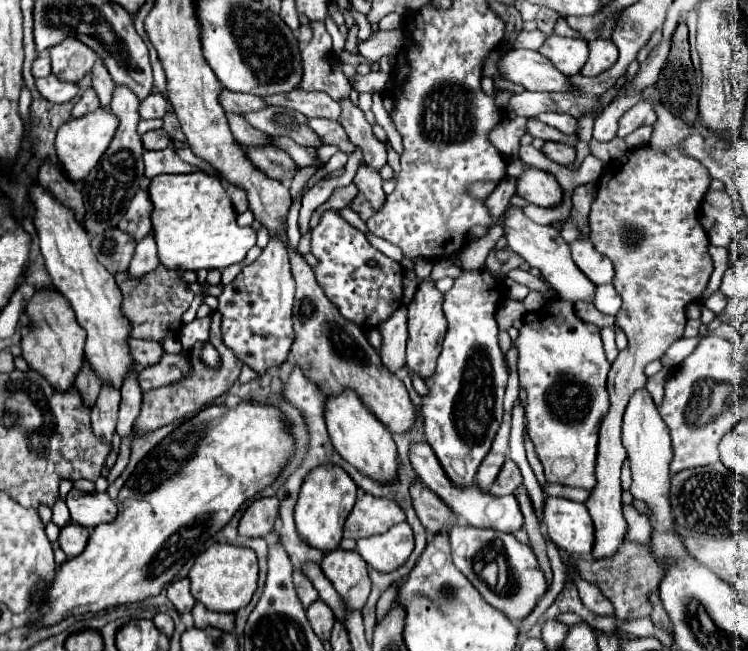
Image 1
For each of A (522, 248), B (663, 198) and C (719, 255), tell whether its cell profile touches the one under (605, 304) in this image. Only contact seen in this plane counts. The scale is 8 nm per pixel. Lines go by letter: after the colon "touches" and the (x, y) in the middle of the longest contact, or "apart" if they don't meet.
A: touches (594, 294)
B: touches (618, 297)
C: apart

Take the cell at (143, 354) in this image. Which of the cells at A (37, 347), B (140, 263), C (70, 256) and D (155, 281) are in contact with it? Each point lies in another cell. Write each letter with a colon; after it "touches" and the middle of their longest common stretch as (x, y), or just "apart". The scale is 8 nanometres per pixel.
A: apart
B: apart
C: touches (132, 354)
D: touches (147, 340)

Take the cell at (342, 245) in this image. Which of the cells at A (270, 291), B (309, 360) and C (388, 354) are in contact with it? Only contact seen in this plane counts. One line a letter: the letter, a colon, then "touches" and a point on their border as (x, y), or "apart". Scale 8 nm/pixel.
A: apart
B: touches (332, 303)
C: touches (389, 317)

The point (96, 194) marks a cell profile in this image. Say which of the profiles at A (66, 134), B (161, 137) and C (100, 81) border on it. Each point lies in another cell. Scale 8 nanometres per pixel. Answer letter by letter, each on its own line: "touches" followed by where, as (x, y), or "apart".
A: touches (108, 146)
B: touches (142, 142)
C: touches (110, 97)

